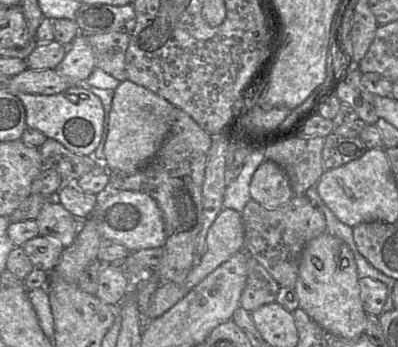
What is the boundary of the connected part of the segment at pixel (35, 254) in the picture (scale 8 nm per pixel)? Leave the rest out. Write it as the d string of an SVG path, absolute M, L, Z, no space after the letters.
M37 236L22 245L34 268L51 272L64 250L61 242L54 237Z

